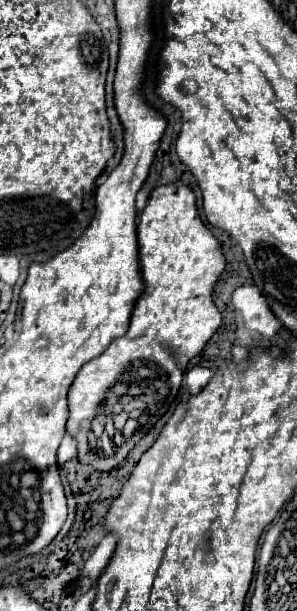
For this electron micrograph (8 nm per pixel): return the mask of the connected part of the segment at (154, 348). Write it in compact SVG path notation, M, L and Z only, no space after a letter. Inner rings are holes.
M175 181L175 183L169 183L169 185L155 187L155 189L151 191L151 195L149 195L149 201L147 201L147 205L145 205L141 217L139 217L137 235L139 235L139 255L141 255L139 259L141 259L141 271L143 271L143 279L145 279L145 291L143 291L143 295L139 297L139 301L137 301L137 305L135 305L129 331L127 331L123 337L113 339L111 345L109 345L97 359L85 363L85 365L81 367L79 375L75 377L73 387L71 387L71 391L69 391L69 413L71 413L71 415L69 415L69 421L67 421L67 431L69 431L69 433L77 439L77 443L79 443L79 463L97 467L99 471L111 471L115 465L119 465L119 463L127 457L127 453L133 449L133 445L167 413L169 405L175 401L175 397L177 397L177 393L179 393L179 387L181 387L181 381L183 381L183 373L185 373L185 369L187 369L189 359L195 357L195 355L199 355L199 353L203 351L203 347L207 345L207 341L211 339L211 335L213 335L213 333L219 329L219 325L221 325L221 313L219 313L219 309L217 309L215 303L213 303L213 289L215 289L215 283L217 283L219 275L225 271L227 261L225 261L225 257L223 257L219 239L203 225L203 221L201 221L201 217L199 217L199 213L197 213L197 203L195 203L195 193L193 193L193 189L191 189L185 181ZM119 413L127 413L127 415L131 417L131 421L133 421L133 415L135 415L137 425L135 425L135 429L133 429L133 433L131 433L129 437L125 437L125 431L115 425L115 417L117 417Z

